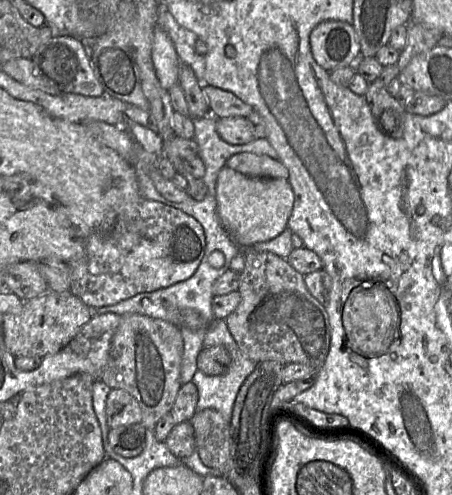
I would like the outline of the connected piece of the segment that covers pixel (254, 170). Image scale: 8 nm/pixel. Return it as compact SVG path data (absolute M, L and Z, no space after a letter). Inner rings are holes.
M236 153L227 160L226 166L252 177L285 179L289 177L287 167L279 159L265 154Z

